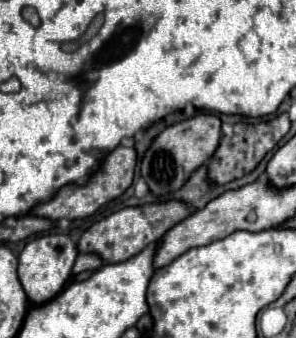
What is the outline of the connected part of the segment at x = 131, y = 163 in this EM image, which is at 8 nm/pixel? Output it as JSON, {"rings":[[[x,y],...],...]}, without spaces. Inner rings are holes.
{"rings":[[[119,145],[115,151],[111,151],[103,161],[99,171],[95,171],[89,179],[89,183],[85,185],[67,185],[63,187],[51,201],[37,205],[31,213],[39,215],[39,217],[47,217],[47,219],[83,219],[93,215],[99,207],[103,207],[105,203],[121,197],[133,183],[133,175],[135,175],[135,165],[137,165],[137,151],[131,145]]]}

